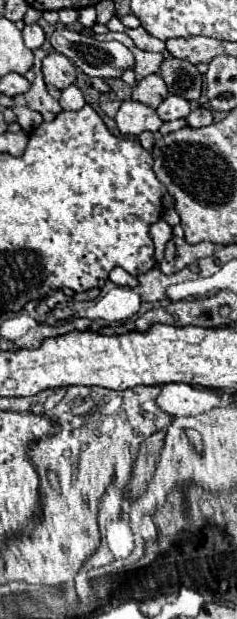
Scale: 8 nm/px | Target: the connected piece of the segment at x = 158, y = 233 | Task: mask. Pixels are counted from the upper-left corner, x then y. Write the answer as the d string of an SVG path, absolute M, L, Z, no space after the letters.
M159 218L159 220L151 226L149 232L151 232L151 238L153 238L153 242L155 242L155 262L159 264L161 258L163 258L165 242L173 236L173 234L171 234L171 226L169 226L163 218Z

